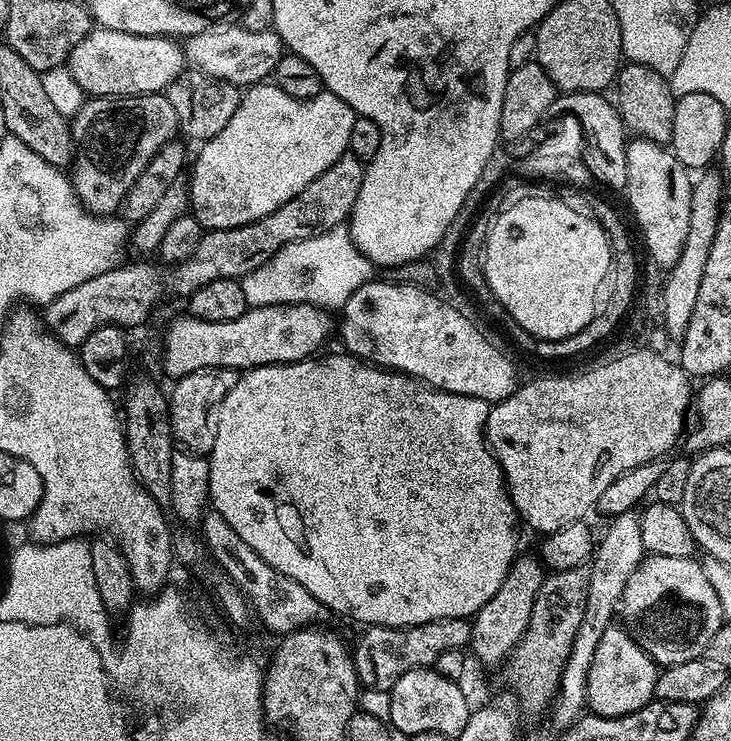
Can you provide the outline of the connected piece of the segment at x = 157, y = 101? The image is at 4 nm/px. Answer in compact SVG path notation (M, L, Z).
M139 95L139 96L98 96L85 99L80 113L71 121L71 129L78 137L78 151L74 156L74 167L70 172L72 187L76 189L76 196L81 204L94 216L111 217L112 212L123 205L126 194L134 182L138 182L138 174L146 170L150 158L158 154L158 150L178 132L178 121L174 114L174 106L170 106L167 95Z

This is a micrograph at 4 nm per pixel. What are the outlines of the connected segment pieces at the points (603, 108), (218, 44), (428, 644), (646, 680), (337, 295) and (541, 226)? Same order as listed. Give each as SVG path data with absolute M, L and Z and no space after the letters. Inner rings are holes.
M569 92L557 95L550 106L548 116L559 118L572 115L581 123L584 131L583 159L592 172L593 181L605 184L608 188L626 189L626 150L629 137L620 113L611 99L599 92Z
M228 24L192 35L185 39L182 47L187 63L197 71L230 81L231 84L242 88L261 83L271 77L273 69L284 55L281 38L275 29L248 31L240 24Z
M467 619L435 620L415 624L409 628L383 628L377 624L365 627L352 652L359 683L391 690L394 682L415 668L431 668L438 662L438 654L446 650L464 650L471 642L472 625Z
M613 626L602 634L588 675L587 707L598 716L625 716L652 703L656 694L658 665L638 646L627 627Z
M347 227L331 228L314 238L290 242L278 250L265 264L240 280L249 308L279 304L313 304L325 310L343 309L344 303L369 280L374 266L358 250Z
M535 194L522 198L498 219L486 242L485 278L493 298L502 304L509 321L512 319L536 340L570 338L585 328L598 311L596 295L603 284L605 287L613 268L612 243L597 220L591 220L587 211L579 212L552 196Z

